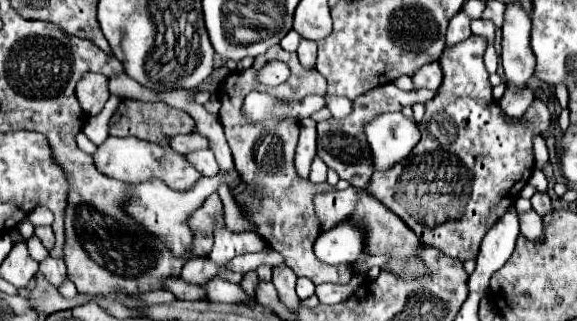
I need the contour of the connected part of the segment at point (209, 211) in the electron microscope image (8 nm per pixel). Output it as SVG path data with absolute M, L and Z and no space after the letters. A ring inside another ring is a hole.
M213 193L211 197L207 197L207 201L201 205L201 209L197 209L187 219L187 225L193 231L193 245L191 245L193 257L207 257L207 253L213 247L213 231L215 231L217 213L219 213L217 199L219 199L219 195Z

